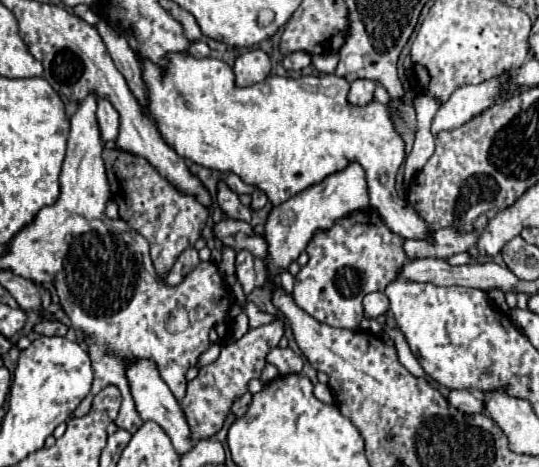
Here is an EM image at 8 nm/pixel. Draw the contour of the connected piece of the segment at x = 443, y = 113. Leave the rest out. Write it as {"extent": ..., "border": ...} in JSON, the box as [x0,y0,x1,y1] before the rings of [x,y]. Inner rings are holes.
{"extent":[432,77,508,133],"border":[[[498,77],[492,81],[484,81],[480,85],[464,85],[452,93],[452,97],[438,109],[432,125],[432,133],[440,133],[444,129],[454,129],[470,121],[488,109],[498,97],[498,89],[506,83],[508,77]]]}

